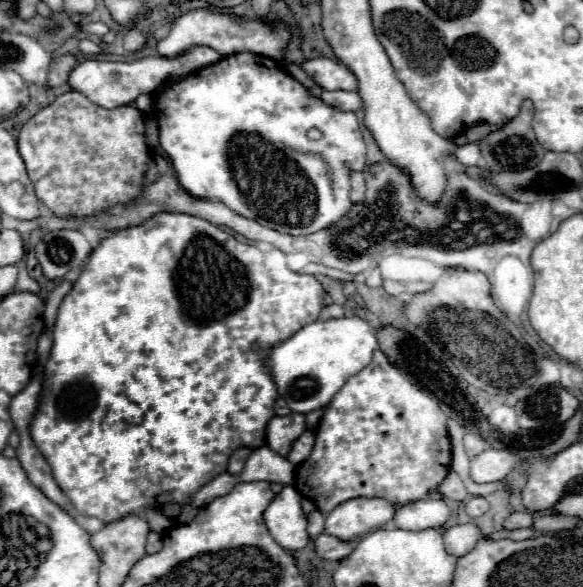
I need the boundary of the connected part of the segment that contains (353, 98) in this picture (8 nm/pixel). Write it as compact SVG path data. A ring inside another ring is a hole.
M323 92L321 100L341 112L357 112L363 106L357 92Z

